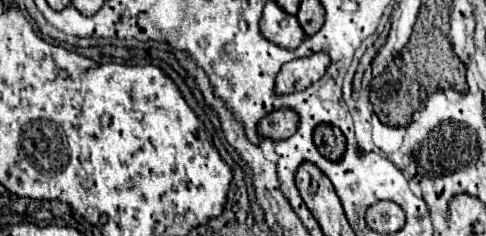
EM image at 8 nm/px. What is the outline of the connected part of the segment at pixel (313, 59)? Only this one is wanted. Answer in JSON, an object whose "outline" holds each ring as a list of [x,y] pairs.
{"outline":[[[315,52],[307,58],[291,60],[281,66],[281,70],[277,74],[275,92],[289,94],[289,92],[305,90],[307,86],[317,82],[327,72],[329,66],[331,66],[331,58],[329,58],[329,54],[323,54],[323,52]]]}

